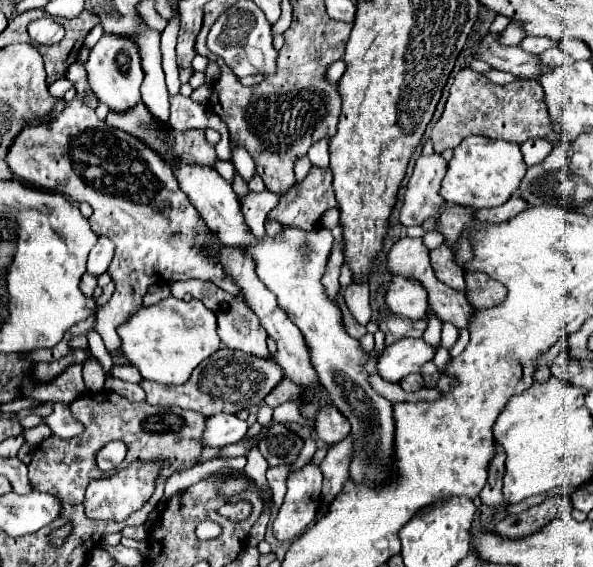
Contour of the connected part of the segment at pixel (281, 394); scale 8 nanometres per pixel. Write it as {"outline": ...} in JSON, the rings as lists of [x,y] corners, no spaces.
{"outline":[[[282,379],[282,383],[278,383],[278,387],[274,387],[274,391],[270,391],[270,395],[266,395],[264,403],[274,409],[280,403],[294,399],[294,395],[300,395],[300,393],[302,391],[298,387],[294,387],[294,383],[290,383],[290,379]]]}

